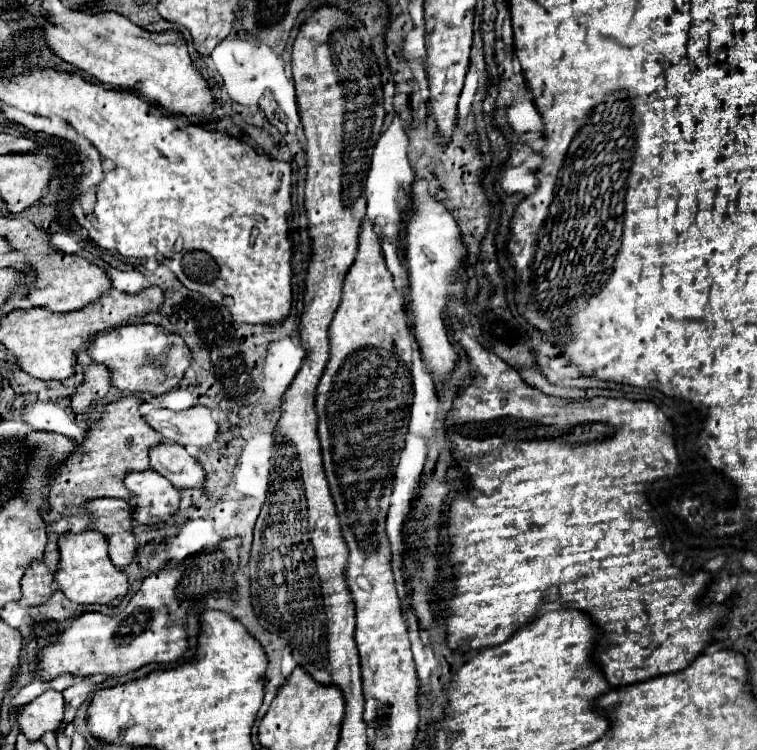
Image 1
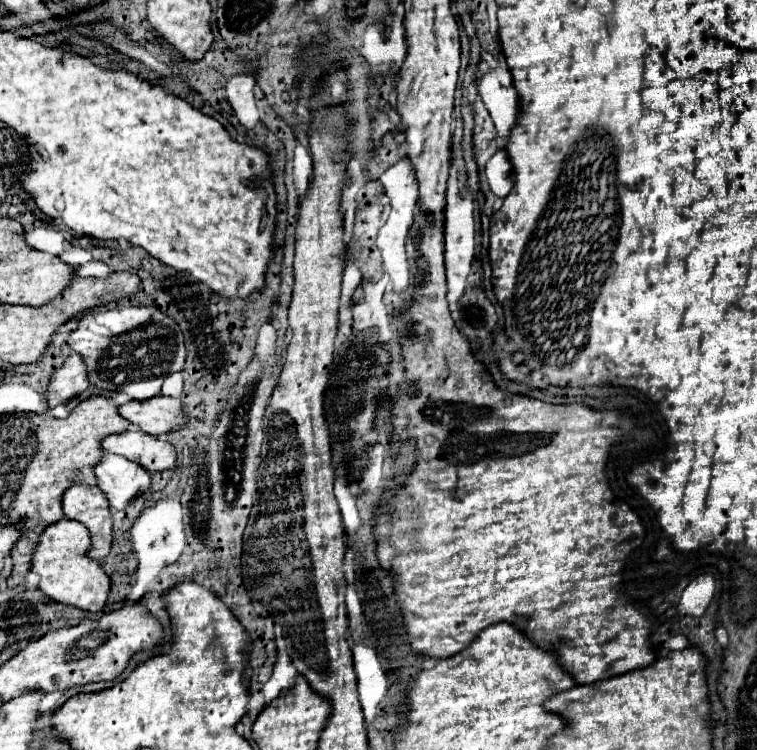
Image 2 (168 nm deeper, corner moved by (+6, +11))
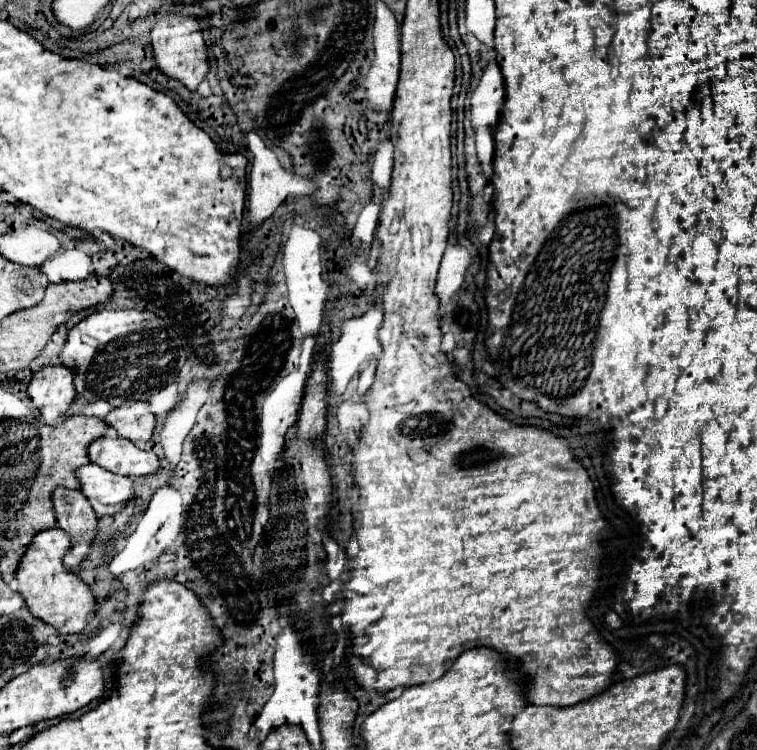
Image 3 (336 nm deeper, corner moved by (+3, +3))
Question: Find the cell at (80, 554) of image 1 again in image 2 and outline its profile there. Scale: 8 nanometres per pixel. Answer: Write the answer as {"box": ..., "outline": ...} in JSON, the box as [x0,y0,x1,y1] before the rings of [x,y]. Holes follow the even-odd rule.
{"box":[30,519,110,613],"outline":[[[60,519],[48,525],[40,535],[30,561],[30,571],[40,577],[38,589],[52,601],[96,613],[106,605],[110,579],[102,567],[86,555],[86,549],[90,549],[90,533],[84,529],[84,525],[78,521]]]}

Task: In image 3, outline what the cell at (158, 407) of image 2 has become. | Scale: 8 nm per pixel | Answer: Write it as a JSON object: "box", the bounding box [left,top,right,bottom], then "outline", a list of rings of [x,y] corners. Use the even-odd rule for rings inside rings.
{"box":[105,401,155,441],"outline":[[[125,401],[109,411],[105,423],[129,441],[149,441],[155,431],[155,415],[145,401]]]}

